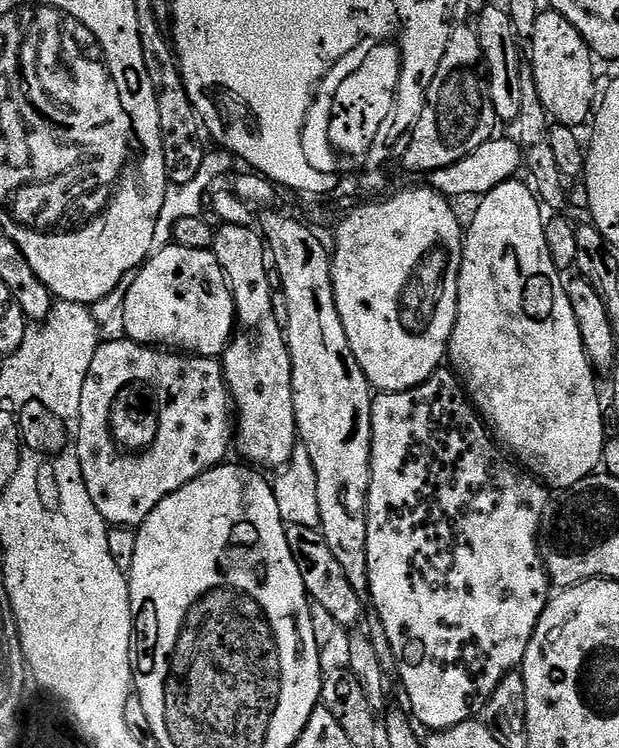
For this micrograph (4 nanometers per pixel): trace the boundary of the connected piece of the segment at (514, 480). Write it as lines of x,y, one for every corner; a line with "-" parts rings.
438,370
417,388
405,392
386,392
373,399
372,481
368,487
366,526
368,589
370,600
376,603
375,613
379,616
386,630
386,638
390,638
390,646
396,655
400,680
404,683
404,692
408,695
409,702
412,703
411,715
421,729
443,732
446,728
453,728
462,722
479,717
487,709
488,700
504,676
517,671
523,665
524,655
530,646
534,630
550,599
550,581
540,557
538,539
540,521
543,520
550,504
550,496
548,500
547,494
549,495
545,485
537,477
501,451
480,413
468,399
463,384
451,371

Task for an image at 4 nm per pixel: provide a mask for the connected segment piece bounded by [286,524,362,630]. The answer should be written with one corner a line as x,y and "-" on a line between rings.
289,524
286,527
286,542
290,542
290,554
294,554
294,562
298,562
298,570
302,574
302,582
309,597
325,607
341,629
351,629
351,624
360,620
362,597
354,590
354,586
350,586
350,578
346,578
338,558
334,558
323,532
319,527

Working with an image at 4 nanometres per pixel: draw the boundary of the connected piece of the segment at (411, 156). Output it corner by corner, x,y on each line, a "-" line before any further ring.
457,23
450,34
446,54
442,54
438,74
434,74
434,82
428,91
428,105
410,133
412,141
404,152
404,164
410,171
427,174
450,166
466,158
471,153
468,148
474,151
493,138
498,119
488,100
488,88
485,88
484,80
479,80
481,53
477,29

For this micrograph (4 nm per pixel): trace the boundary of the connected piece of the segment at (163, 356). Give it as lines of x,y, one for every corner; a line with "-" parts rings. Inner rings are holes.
127,338
119,339
105,339
94,354
94,362
90,362
86,382
82,386
80,422
74,429
74,439
82,474
86,478
90,498
94,498
94,506
98,506
98,514
102,514
110,526
121,524
124,528
135,529
150,515
154,506
162,502
162,498
174,494
174,490
186,486
194,478
229,459
228,447
231,449
234,444
234,405
232,397
228,395
228,383
224,381
219,359
177,354
172,350
138,344
-
126,386
148,386
152,396
160,394
162,402
155,408
156,439
130,444
118,436
116,426
112,424
116,412
112,402
120,402
118,398

